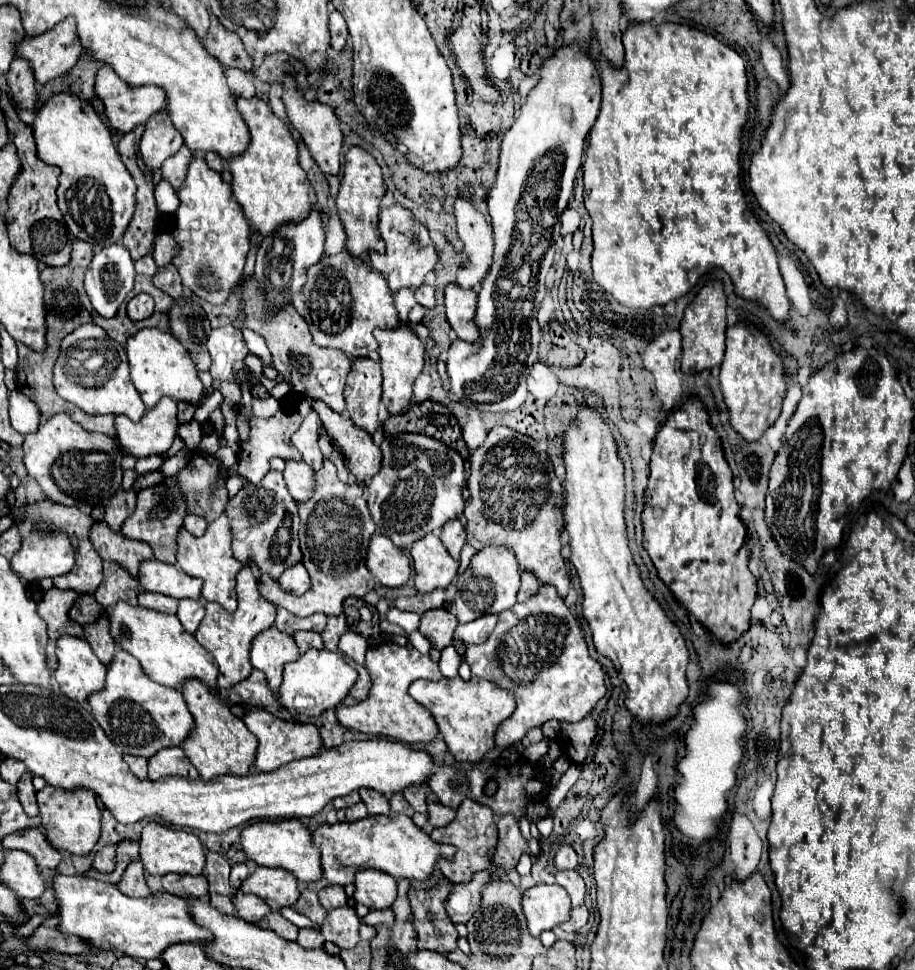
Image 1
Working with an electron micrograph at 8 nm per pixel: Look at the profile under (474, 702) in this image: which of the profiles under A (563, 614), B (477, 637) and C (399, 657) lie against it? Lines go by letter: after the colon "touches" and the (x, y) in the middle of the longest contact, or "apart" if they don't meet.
A: touches (504, 688)
B: apart
C: touches (421, 703)

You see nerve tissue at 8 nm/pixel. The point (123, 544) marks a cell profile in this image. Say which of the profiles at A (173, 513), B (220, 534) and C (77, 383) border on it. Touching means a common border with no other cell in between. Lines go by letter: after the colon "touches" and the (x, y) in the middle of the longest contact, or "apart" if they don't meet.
A: touches (139, 541)
B: apart
C: apart

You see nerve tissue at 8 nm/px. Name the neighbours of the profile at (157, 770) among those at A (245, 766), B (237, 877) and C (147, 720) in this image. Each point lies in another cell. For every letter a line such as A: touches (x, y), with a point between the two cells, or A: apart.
A: touches (189, 760)
B: apart
C: touches (162, 749)

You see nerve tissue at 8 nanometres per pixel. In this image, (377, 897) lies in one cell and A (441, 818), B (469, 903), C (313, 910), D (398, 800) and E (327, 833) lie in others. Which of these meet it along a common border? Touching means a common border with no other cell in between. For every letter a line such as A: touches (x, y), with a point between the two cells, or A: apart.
A: apart
B: apart
C: apart
D: apart
E: touches (375, 869)

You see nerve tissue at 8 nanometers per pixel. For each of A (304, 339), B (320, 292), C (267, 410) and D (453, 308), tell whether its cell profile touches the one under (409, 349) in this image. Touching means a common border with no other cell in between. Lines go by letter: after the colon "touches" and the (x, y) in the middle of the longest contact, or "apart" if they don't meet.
A: apart
B: touches (382, 328)
C: apart
D: apart

